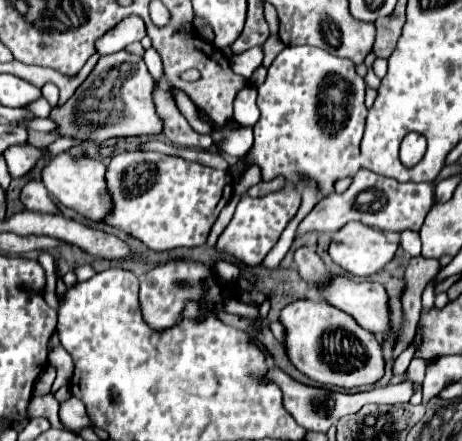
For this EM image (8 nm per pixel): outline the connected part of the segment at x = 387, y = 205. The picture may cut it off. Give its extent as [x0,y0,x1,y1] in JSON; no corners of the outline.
[297,168,433,236]

